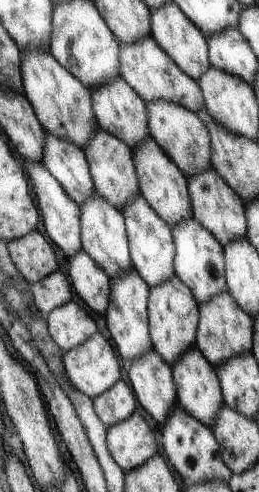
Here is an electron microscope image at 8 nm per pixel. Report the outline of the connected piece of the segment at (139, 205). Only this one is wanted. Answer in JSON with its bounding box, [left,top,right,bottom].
[123,194,176,288]

